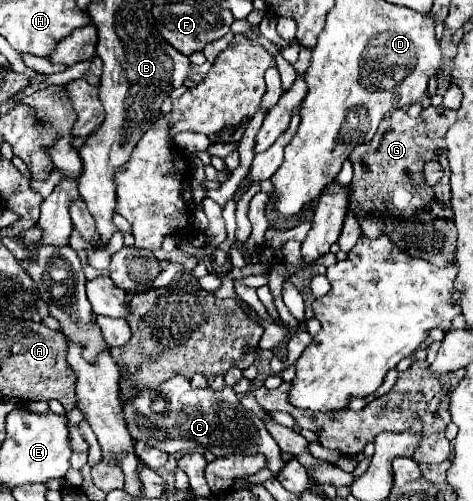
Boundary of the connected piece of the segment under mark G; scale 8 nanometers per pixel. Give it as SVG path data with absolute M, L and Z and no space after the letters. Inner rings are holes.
M429 105L415 119L401 109L383 117L375 137L351 153L349 159L355 175L351 181L349 211L357 215L365 237L379 237L385 233L391 241L397 241L397 247L403 247L411 255L427 257L433 265L447 265L447 261L453 261L457 233L451 217L449 179L441 179L437 187L427 189L423 172L427 161L439 161L443 167L449 167L445 133L453 123L455 111L443 105ZM405 211L413 213L409 217L413 225L423 225L419 233L405 233Z

